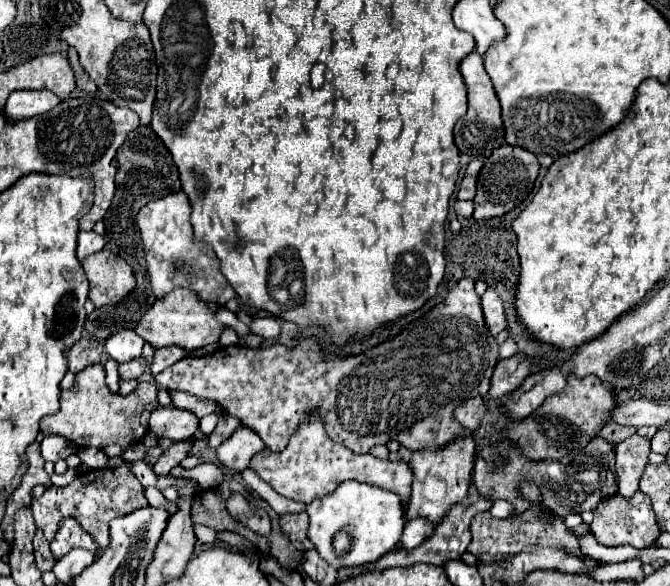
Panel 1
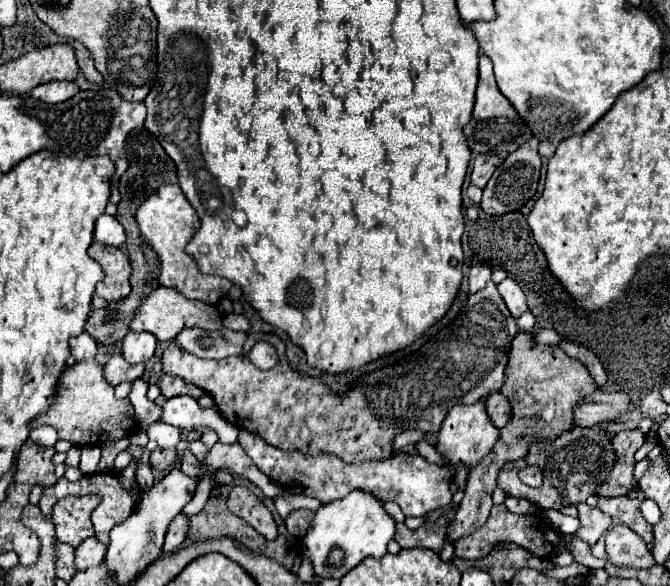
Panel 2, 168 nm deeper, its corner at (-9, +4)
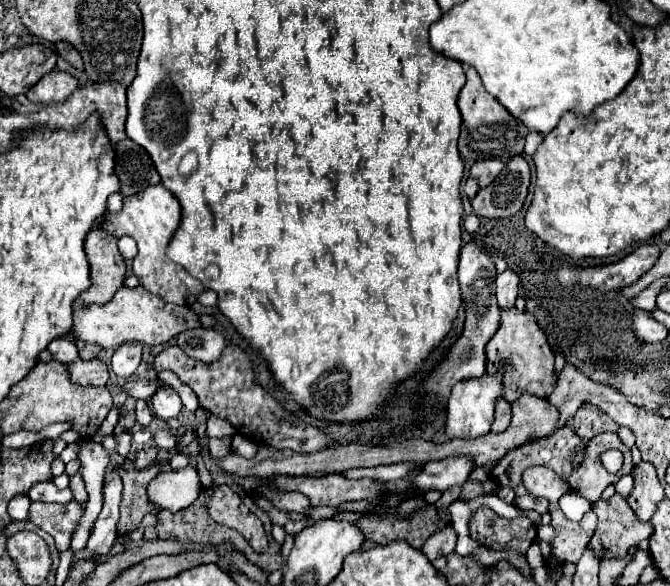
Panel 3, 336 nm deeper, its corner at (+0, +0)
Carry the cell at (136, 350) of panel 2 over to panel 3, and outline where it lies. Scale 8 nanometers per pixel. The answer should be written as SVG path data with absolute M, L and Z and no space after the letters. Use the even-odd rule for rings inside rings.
M127 342L123 346L119 346L113 354L113 360L111 360L111 370L121 376L121 378L127 378L131 374L135 374L137 366L141 364L141 356L143 356L143 350L141 350L141 344L137 342Z

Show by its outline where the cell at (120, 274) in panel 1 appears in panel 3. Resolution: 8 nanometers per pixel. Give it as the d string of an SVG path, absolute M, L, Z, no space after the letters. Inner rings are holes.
M93 228L85 240L85 254L91 266L91 288L79 298L85 304L107 304L123 284L125 260L117 250L117 240L105 230Z

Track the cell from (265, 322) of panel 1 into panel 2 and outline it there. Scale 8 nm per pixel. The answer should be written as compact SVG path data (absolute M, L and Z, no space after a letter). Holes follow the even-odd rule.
M224 314L222 316L222 324L224 324L224 328L242 330L242 332L246 332L250 328L250 324L246 322L246 318L242 314Z

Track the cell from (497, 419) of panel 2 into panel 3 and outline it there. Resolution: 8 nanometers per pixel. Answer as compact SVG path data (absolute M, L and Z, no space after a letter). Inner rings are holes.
M499 398L495 404L495 422L493 422L493 432L503 432L507 424L511 422L511 404L507 400Z

